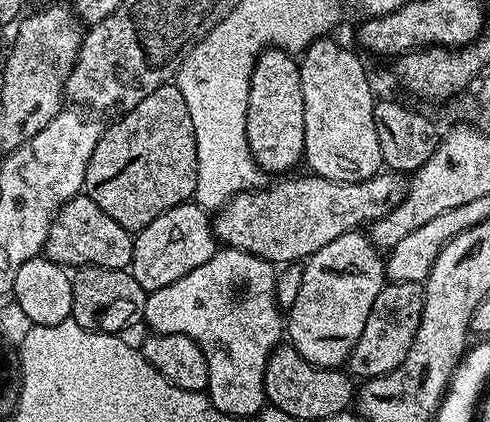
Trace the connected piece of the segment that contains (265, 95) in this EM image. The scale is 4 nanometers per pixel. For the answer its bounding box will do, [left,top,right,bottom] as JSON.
[247,49,305,173]

